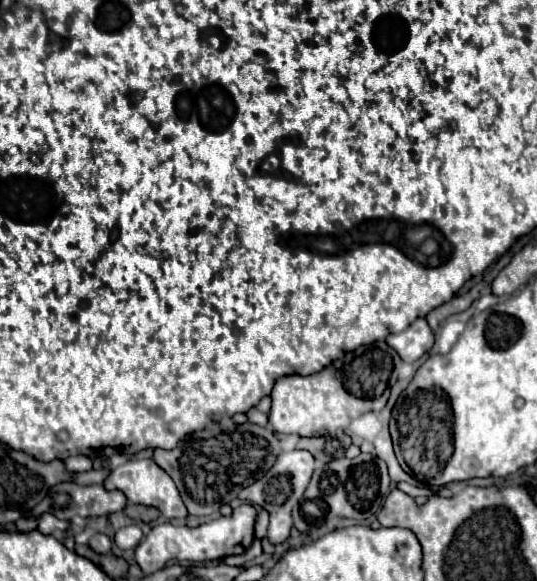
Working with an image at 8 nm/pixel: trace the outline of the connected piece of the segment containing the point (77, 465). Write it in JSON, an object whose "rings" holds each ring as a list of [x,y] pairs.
{"rings":[[[75,455],[75,457],[67,457],[65,459],[65,467],[71,473],[81,473],[81,471],[89,471],[91,469],[91,459],[85,455]]]}

